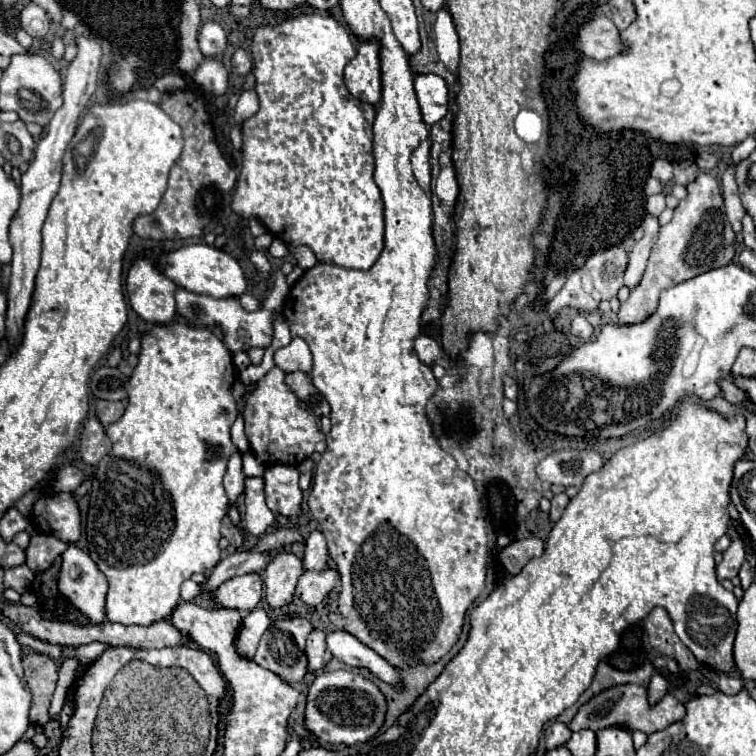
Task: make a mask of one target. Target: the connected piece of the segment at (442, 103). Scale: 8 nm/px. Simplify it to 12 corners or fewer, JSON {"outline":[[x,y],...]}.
{"outline":[[438,74],[414,78],[422,120],[448,112],[448,84]]}

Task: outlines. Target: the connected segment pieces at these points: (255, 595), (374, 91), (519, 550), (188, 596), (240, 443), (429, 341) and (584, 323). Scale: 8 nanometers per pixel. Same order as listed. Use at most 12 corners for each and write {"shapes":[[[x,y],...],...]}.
{"shapes":[[[244,574],[226,580],[214,600],[222,608],[254,610],[262,578]],[[362,40],[344,80],[352,96],[378,104],[380,42]],[[540,538],[512,542],[500,552],[508,574],[544,552]],[[186,580],[180,588],[184,602],[190,602],[200,594],[200,586]],[[242,416],[232,426],[232,440],[238,450],[248,450]],[[416,336],[418,358],[428,366],[438,362],[442,348],[432,336]],[[582,314],[572,320],[576,338],[592,338],[594,328]]]}

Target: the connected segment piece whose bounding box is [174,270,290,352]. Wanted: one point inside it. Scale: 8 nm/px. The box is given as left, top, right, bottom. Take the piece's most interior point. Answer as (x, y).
(241, 330)

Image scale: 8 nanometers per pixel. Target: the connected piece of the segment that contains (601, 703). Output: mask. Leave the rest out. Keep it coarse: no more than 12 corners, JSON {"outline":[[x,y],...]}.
{"outline":[[618,684],[592,696],[568,724],[644,734],[684,718],[666,694],[650,704],[646,686]]}

